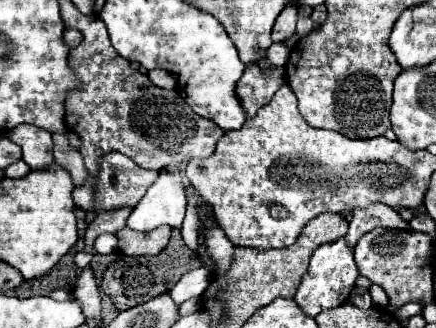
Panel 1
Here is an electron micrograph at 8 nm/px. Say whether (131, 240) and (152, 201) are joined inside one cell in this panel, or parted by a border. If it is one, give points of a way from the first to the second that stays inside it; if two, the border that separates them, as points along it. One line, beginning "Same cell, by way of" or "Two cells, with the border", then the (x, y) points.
Two cells, with the border (127, 226), (130, 227), (130, 229), (135, 229), (136, 231), (148, 232), (152, 231), (152, 229), (168, 225), (175, 232)

